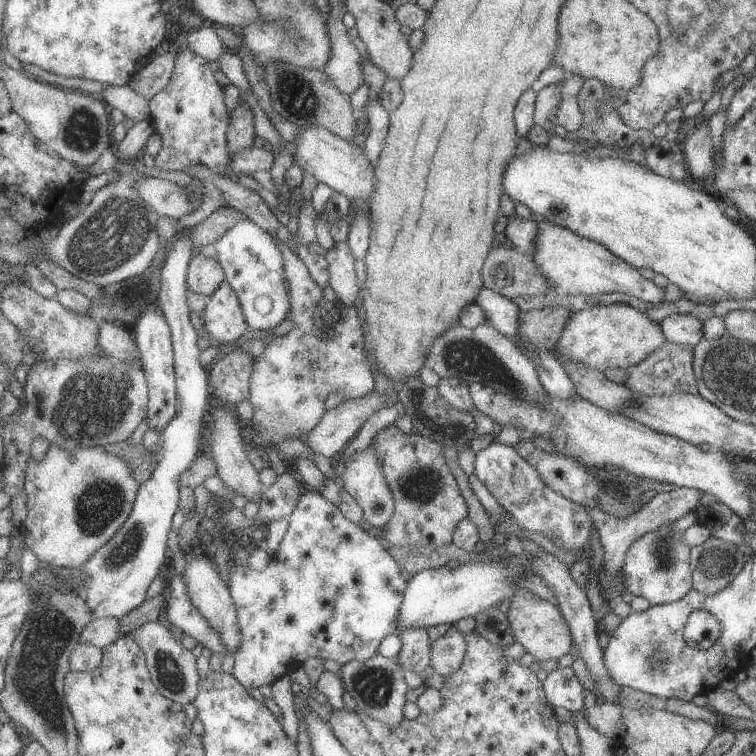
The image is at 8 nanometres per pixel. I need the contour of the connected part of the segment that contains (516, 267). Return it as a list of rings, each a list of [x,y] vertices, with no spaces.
[[[492,247],[481,273],[484,287],[512,300],[524,294],[531,297],[552,294],[536,262],[517,249]]]

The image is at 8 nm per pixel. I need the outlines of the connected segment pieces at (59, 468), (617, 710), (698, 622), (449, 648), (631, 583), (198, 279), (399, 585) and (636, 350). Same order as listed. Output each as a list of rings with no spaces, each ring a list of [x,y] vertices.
[[[54,443],[50,445],[50,449],[47,452],[47,455],[42,459],[41,462],[38,462],[36,458],[33,458],[33,461],[30,462],[29,473],[28,473],[28,482],[26,484],[26,490],[29,494],[29,516],[26,520],[24,526],[25,534],[28,540],[28,547],[40,558],[43,562],[48,562],[55,569],[65,569],[65,568],[83,568],[94,558],[94,555],[101,549],[106,546],[120,529],[129,521],[130,516],[134,512],[136,501],[139,493],[141,492],[141,482],[138,482],[138,479],[134,476],[134,469],[130,466],[129,462],[126,462],[125,458],[120,458],[120,456],[114,456],[110,454],[105,447],[98,448],[70,448],[66,450],[62,448],[60,444]]]
[[[598,703],[583,711],[590,726],[608,738],[622,737],[627,731],[622,708],[617,704]]]
[[[695,610],[690,613],[683,630],[684,640],[696,650],[710,650],[722,634],[718,618],[711,612]]]
[[[451,625],[444,636],[432,640],[430,668],[444,677],[458,670],[466,654],[464,636],[456,625]]]
[[[668,522],[656,530],[650,530],[640,538],[634,540],[630,548],[626,551],[624,573],[624,591],[629,592],[633,597],[642,596],[646,598],[651,605],[661,605],[671,603],[686,596],[693,589],[692,570],[690,568],[691,548],[683,542],[684,531],[673,531],[672,524]]]
[[[202,253],[193,258],[189,270],[189,285],[192,291],[212,296],[226,281],[226,269],[219,258]]]
[[[304,491],[298,510],[291,516],[289,530],[268,568],[264,571],[257,571],[250,564],[244,566],[244,564],[238,563],[232,569],[232,582],[230,584],[232,584],[231,591],[239,608],[240,626],[242,626],[242,634],[244,634],[242,648],[240,648],[238,654],[234,655],[237,660],[234,675],[250,690],[272,684],[285,674],[290,674],[304,666],[311,658],[334,660],[338,664],[344,665],[352,660],[362,660],[364,662],[364,660],[374,657],[374,654],[379,653],[378,646],[380,646],[380,642],[389,634],[397,634],[398,612],[400,612],[402,596],[404,596],[404,590],[407,586],[407,582],[400,574],[397,559],[384,548],[384,544],[378,540],[378,537],[370,536],[368,532],[364,532],[364,528],[358,526],[358,523],[347,519],[345,514],[342,514],[341,507],[334,506],[334,502],[330,502],[320,491]]]
[[[610,304],[590,310],[573,311],[553,354],[562,362],[580,362],[582,366],[604,372],[606,368],[628,369],[646,360],[666,338],[659,323],[629,304]]]

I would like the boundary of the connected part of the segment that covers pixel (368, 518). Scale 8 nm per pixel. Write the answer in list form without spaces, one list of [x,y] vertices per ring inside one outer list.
[[[370,443],[364,450],[352,454],[344,464],[344,488],[350,496],[358,502],[363,510],[363,521],[374,528],[389,524],[390,518],[394,516],[396,503],[394,502],[393,491],[386,482],[385,473],[382,470],[381,462],[377,459],[377,450]]]

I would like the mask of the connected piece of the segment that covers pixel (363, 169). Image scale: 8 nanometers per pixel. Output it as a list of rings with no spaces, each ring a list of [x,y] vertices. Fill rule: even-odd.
[[[322,126],[300,127],[296,138],[295,159],[303,169],[304,174],[313,174],[319,182],[326,183],[334,191],[344,194],[350,200],[370,200],[376,188],[376,168],[370,164],[370,159],[363,148],[340,138],[333,130]]]

